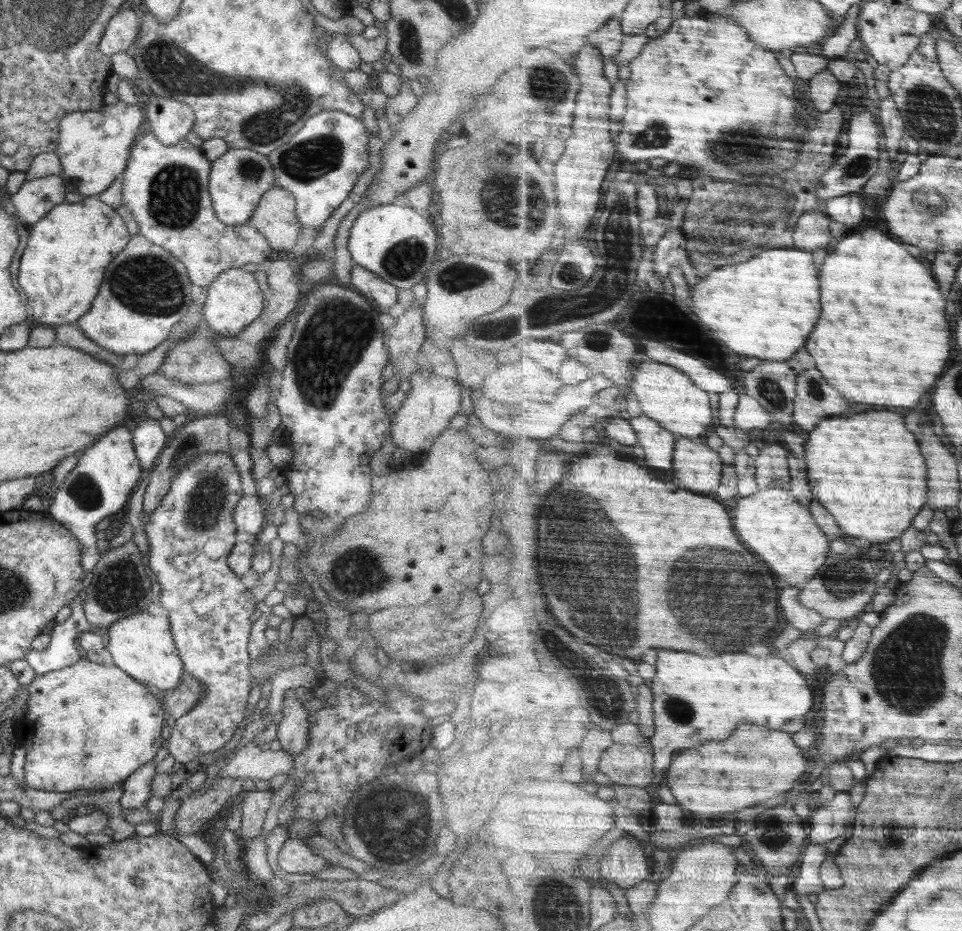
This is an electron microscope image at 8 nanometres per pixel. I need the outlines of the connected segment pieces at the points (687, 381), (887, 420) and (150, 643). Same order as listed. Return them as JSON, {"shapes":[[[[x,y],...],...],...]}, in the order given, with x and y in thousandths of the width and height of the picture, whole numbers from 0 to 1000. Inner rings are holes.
{"shapes":[[[[684,388],[668,390],[662,397],[658,409],[658,421],[667,436],[667,443],[684,451],[692,462],[699,462],[703,468],[726,470],[742,456],[742,432],[734,419],[730,419],[714,400]]],[[[904,443],[904,445],[892,445],[888,449],[861,449],[857,451],[857,455],[852,455],[852,460],[848,460],[848,464],[842,466],[842,473],[838,477],[838,494],[840,494],[840,503],[842,503],[842,520],[846,524],[846,531],[852,535],[852,539],[871,556],[873,565],[886,574],[885,577],[892,577],[900,584],[904,583],[904,580],[909,583],[923,583],[929,578],[937,578],[938,575],[948,566],[950,557],[954,555],[954,552],[958,550],[958,547],[963,545],[963,539],[966,539],[965,528],[965,501],[963,501],[963,492],[958,490],[958,481],[956,481],[956,475],[952,473],[952,468],[942,460],[942,453],[936,445],[931,443]]],[[[146,657],[133,664],[121,666],[112,676],[110,696],[116,704],[119,713],[132,726],[150,736],[161,737],[170,744],[179,743],[188,735],[191,726],[191,712],[179,685],[176,666],[160,657]]]]}

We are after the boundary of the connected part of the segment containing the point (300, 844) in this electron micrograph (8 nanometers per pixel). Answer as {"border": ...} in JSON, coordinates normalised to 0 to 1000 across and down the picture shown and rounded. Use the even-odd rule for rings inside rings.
{"border":[[[300,898],[289,917],[289,928],[300,942],[304,939],[324,939],[344,931],[339,922],[324,914],[318,901]]]}

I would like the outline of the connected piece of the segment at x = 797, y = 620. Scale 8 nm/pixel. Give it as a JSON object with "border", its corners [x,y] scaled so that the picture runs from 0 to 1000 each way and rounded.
{"border":[[[819,629],[813,638],[813,653],[821,671],[825,673],[827,681],[844,682],[859,670],[859,663],[846,653],[840,653],[834,649],[832,637],[836,629]]]}

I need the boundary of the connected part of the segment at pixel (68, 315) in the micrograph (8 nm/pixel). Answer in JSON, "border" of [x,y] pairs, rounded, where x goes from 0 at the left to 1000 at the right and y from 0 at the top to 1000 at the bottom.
{"border":[[[101,209],[87,212],[81,219],[65,218],[55,222],[40,241],[35,241],[21,281],[19,307],[27,316],[27,327],[35,344],[46,350],[79,349],[83,339],[87,339],[96,329],[110,286],[135,258],[136,253],[125,230],[105,217]]]}

